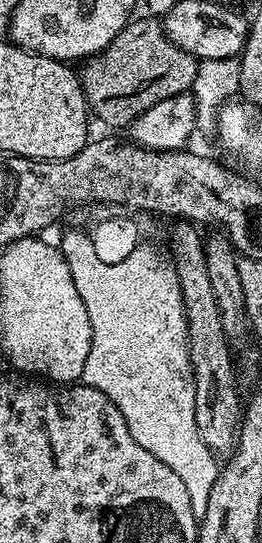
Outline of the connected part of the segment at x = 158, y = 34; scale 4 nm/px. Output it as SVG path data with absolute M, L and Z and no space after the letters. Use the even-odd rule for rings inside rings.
M142 16L128 21L109 47L94 57L86 58L81 65L83 94L87 97L88 110L94 116L96 113L105 124L119 130L149 111L153 103L188 92L199 70L197 58L172 43L156 18Z

